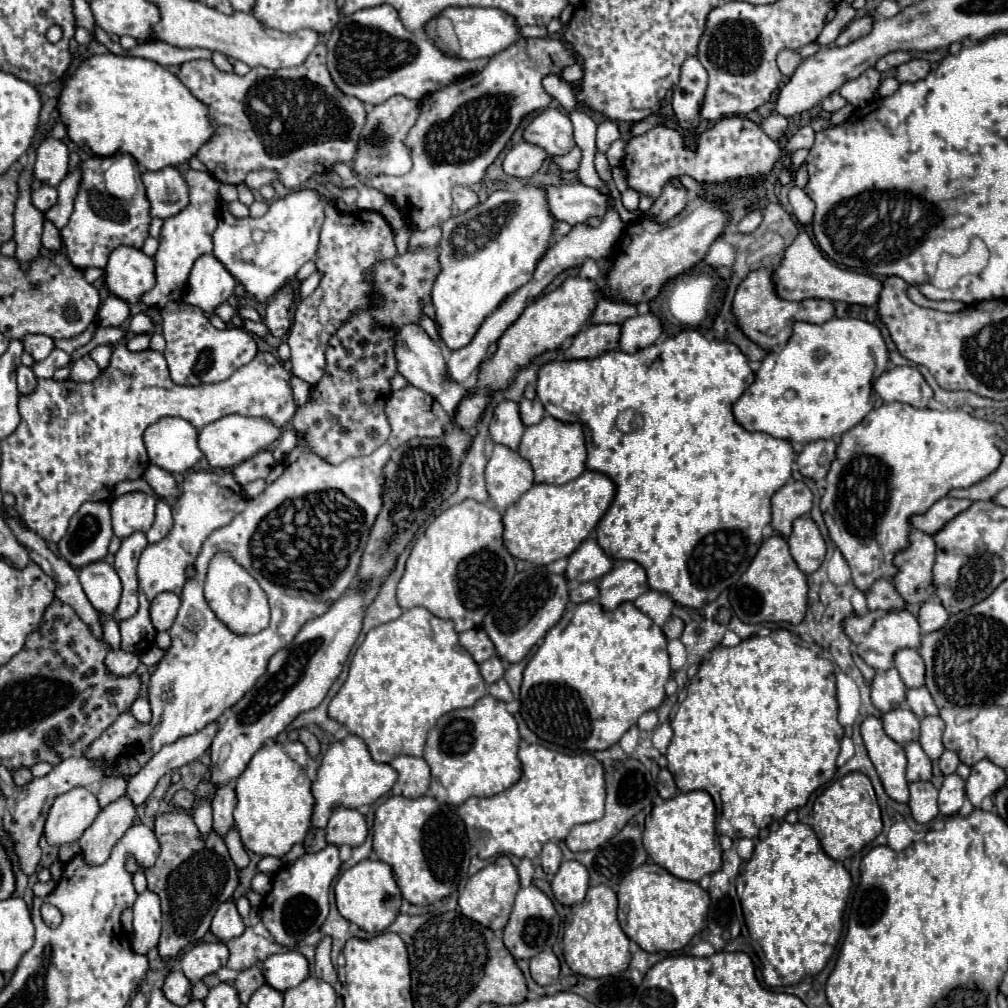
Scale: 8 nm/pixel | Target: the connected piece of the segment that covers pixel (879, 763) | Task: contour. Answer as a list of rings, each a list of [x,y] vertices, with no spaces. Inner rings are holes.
[[[866,718],[860,726],[866,750],[872,764],[884,784],[884,790],[896,802],[908,802],[908,782],[906,782],[906,752],[900,744],[892,742],[882,728],[880,718]]]

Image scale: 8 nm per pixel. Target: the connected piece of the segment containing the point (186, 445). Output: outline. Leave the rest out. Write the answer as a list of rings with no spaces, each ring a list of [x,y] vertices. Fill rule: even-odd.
[[[162,418],[144,432],[150,462],[180,474],[198,464],[204,456],[198,448],[198,428],[184,418]]]

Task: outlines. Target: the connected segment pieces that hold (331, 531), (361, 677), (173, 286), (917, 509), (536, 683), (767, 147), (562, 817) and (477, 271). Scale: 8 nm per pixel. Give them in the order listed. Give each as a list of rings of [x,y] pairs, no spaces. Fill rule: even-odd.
[[[412,384],[392,392],[386,414],[392,426],[390,438],[370,456],[348,458],[340,466],[332,466],[320,462],[316,454],[308,454],[296,446],[272,468],[266,490],[256,498],[250,498],[246,510],[230,524],[214,530],[206,538],[194,562],[196,574],[186,580],[182,606],[170,628],[172,646],[150,678],[148,698],[152,720],[158,724],[140,724],[130,712],[124,712],[86,752],[90,758],[106,760],[108,774],[120,770],[124,778],[130,778],[164,744],[172,744],[218,720],[258,682],[266,672],[268,660],[288,646],[308,620],[324,614],[324,610],[328,610],[328,606],[332,606],[332,602],[336,602],[336,598],[352,584],[368,540],[368,522],[372,530],[374,520],[382,510],[382,468],[388,462],[390,452],[416,436],[442,436],[451,422],[432,396]],[[220,550],[228,550],[236,560],[244,560],[244,568],[266,592],[272,614],[266,630],[244,636],[234,634],[206,604],[202,594],[206,568]]]
[[[426,608],[406,610],[398,620],[382,624],[366,634],[364,642],[352,656],[344,686],[330,702],[328,714],[338,722],[344,722],[352,734],[364,738],[376,762],[390,762],[400,754],[422,756],[426,736],[440,716],[456,708],[470,708],[486,694],[486,682],[480,674],[480,666],[458,644],[458,632],[454,630],[452,620],[436,618]]]
[[[186,172],[186,184],[188,184],[188,206],[178,212],[176,216],[170,216],[164,220],[162,232],[160,232],[160,248],[154,256],[156,260],[156,286],[148,290],[142,296],[142,302],[148,308],[164,308],[168,302],[176,302],[182,296],[182,290],[186,286],[188,274],[192,270],[192,264],[198,256],[212,252],[212,232],[218,226],[218,210],[220,210],[220,196],[218,188],[220,182],[212,178],[208,172]]]
[[[892,402],[872,410],[858,426],[848,430],[838,446],[836,460],[826,476],[826,492],[820,508],[832,542],[846,558],[852,570],[852,582],[860,592],[868,592],[880,578],[896,576],[894,556],[908,548],[910,518],[924,514],[934,502],[944,498],[952,488],[968,488],[992,472],[1002,462],[998,442],[1006,440],[1002,424],[976,418],[960,408],[956,410],[916,410],[908,404]]]
[[[598,602],[574,604],[564,612],[562,620],[548,630],[544,644],[524,670],[520,714],[534,734],[562,750],[606,750],[616,744],[644,712],[656,710],[664,702],[664,686],[670,678],[666,644],[668,640],[662,628],[632,602],[624,602],[616,610],[604,610]]]
[[[732,116],[722,118],[710,130],[706,130],[700,136],[698,148],[694,152],[684,146],[684,138],[678,130],[658,124],[646,134],[636,136],[628,142],[622,166],[628,172],[630,188],[638,190],[640,194],[658,198],[666,182],[684,174],[692,176],[698,182],[726,182],[738,178],[764,176],[772,170],[780,154],[782,154],[780,146],[768,134],[764,134],[758,124],[754,124],[748,118]]]
[[[522,744],[518,758],[522,760],[522,778],[514,786],[490,798],[470,798],[458,808],[458,814],[466,824],[468,840],[478,850],[478,856],[484,860],[500,854],[514,854],[518,858],[534,860],[546,842],[564,840],[572,830],[572,826],[594,822],[604,816],[604,800],[606,800],[604,768],[590,752],[570,756],[544,748],[540,744]]]
[[[526,184],[514,192],[498,190],[490,194],[486,202],[474,206],[464,214],[452,216],[448,222],[442,224],[442,240],[440,240],[442,272],[438,274],[432,288],[432,304],[436,308],[440,338],[450,350],[458,350],[470,344],[484,318],[492,314],[506,296],[516,292],[532,278],[536,264],[552,244],[554,224],[556,218],[548,208],[546,186],[534,186],[534,184]]]

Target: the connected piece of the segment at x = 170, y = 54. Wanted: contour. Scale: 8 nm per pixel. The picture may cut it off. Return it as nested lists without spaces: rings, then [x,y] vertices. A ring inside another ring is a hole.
[[[146,42],[146,44],[138,44],[136,48],[130,48],[128,50],[130,56],[138,56],[138,58],[146,58],[146,60],[154,60],[162,66],[170,66],[170,64],[184,64],[184,62],[190,62],[190,60],[196,60],[196,58],[210,58],[212,52],[210,50],[204,50],[204,48],[190,48],[190,50],[184,50],[184,48],[176,48],[176,46],[170,46],[166,42]]]

